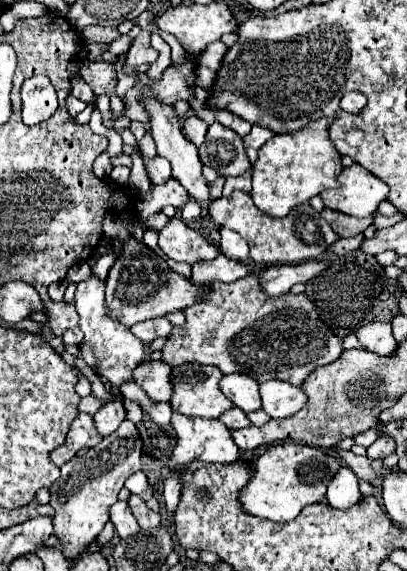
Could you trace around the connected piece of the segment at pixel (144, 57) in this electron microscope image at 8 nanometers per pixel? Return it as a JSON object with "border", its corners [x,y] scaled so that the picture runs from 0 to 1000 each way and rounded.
{"border":[[[344,56],[324,77],[324,84],[314,88],[314,105],[310,105],[310,116],[305,116],[305,126],[329,133],[329,116],[339,112],[373,112],[383,109],[388,95],[383,88],[369,81],[369,60],[364,56]]]}

